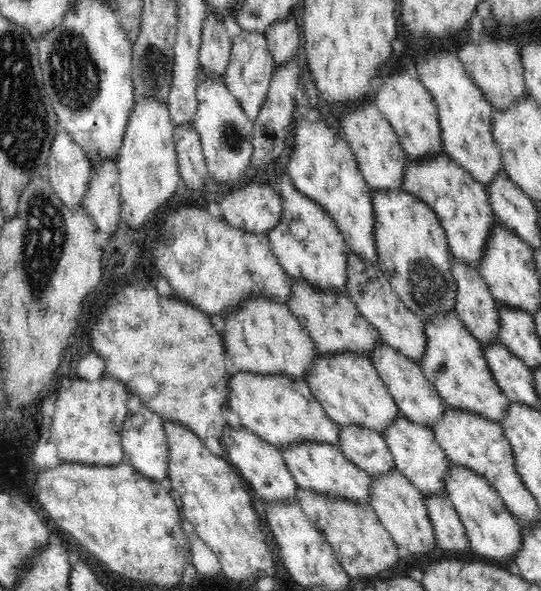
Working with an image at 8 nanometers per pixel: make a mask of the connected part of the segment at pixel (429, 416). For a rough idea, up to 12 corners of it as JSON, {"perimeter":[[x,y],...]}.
{"perimeter":[[385,342],[368,357],[400,414],[428,428],[445,401],[420,364]]}

